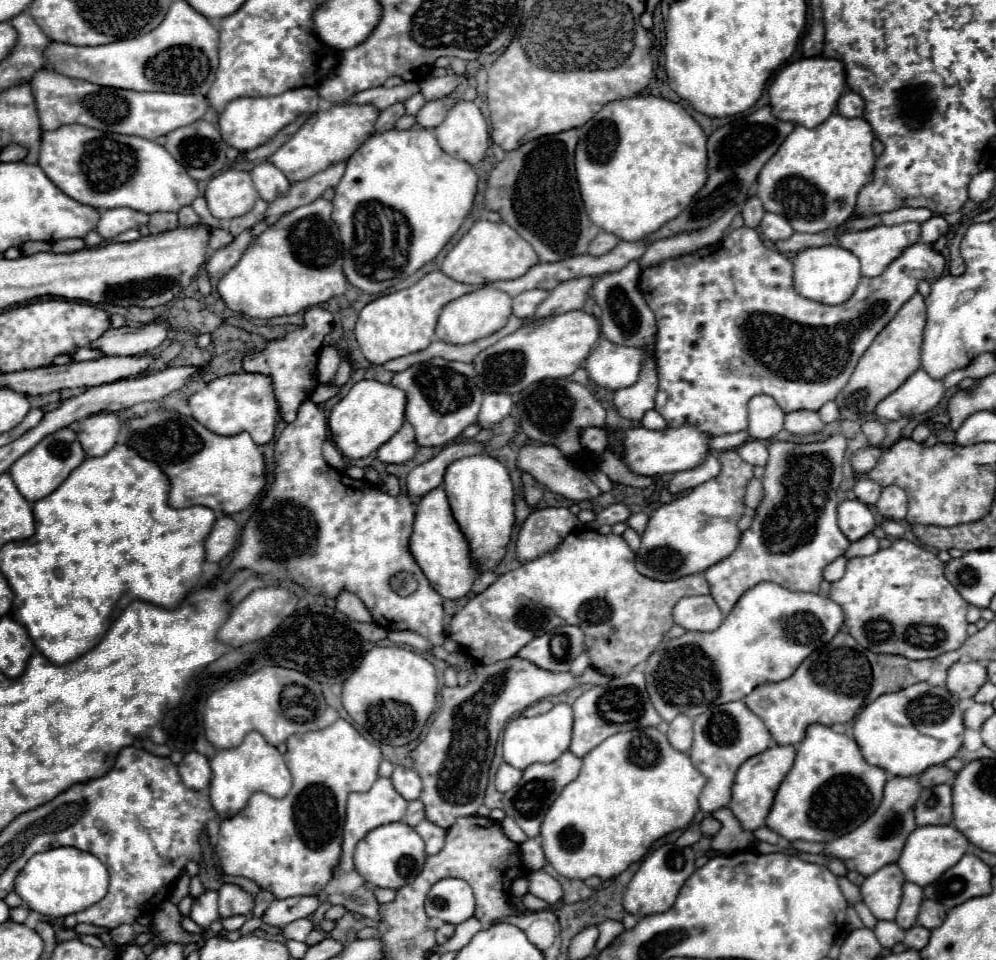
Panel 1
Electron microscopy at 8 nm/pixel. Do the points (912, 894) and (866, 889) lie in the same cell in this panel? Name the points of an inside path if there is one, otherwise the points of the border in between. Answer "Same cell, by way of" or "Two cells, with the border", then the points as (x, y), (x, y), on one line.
Two cells, with the border (895, 921), (897, 910), (899, 909), (902, 900), (902, 885), (906, 881)

